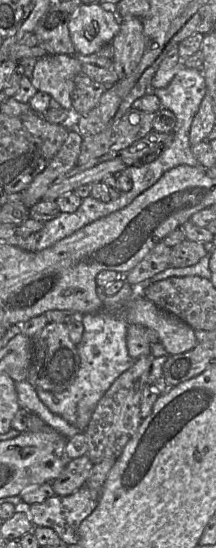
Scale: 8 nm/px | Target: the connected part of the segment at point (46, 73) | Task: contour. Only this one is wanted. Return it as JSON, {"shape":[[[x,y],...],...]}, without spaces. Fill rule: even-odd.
{"shape":[[[46,55],[38,59],[30,79],[37,91],[48,93],[62,108],[71,110],[74,78],[81,74],[75,55]]]}

